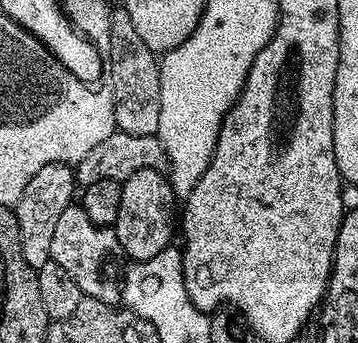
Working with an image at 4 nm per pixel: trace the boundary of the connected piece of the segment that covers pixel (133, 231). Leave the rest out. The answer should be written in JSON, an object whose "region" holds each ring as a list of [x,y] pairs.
{"region":[[[150,167],[122,180],[122,185],[121,213],[117,213],[113,228],[114,242],[128,255],[128,260],[157,257],[161,249],[172,246],[171,238],[177,235],[177,196],[171,180],[162,170]]]}

